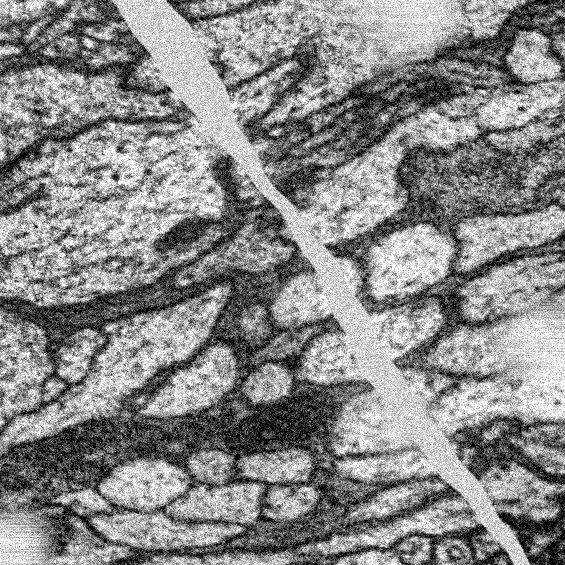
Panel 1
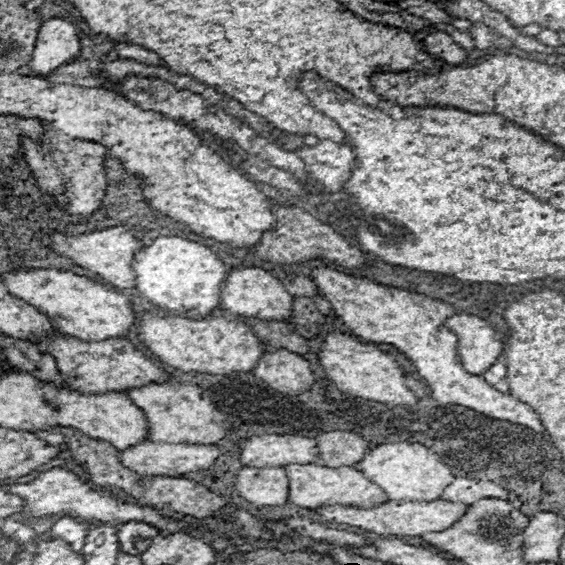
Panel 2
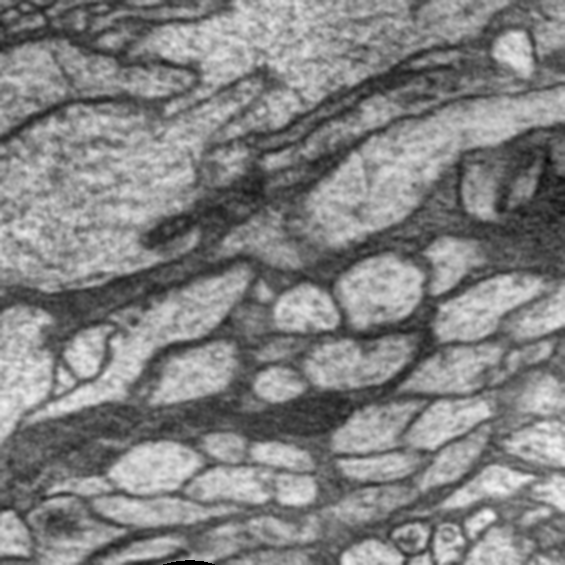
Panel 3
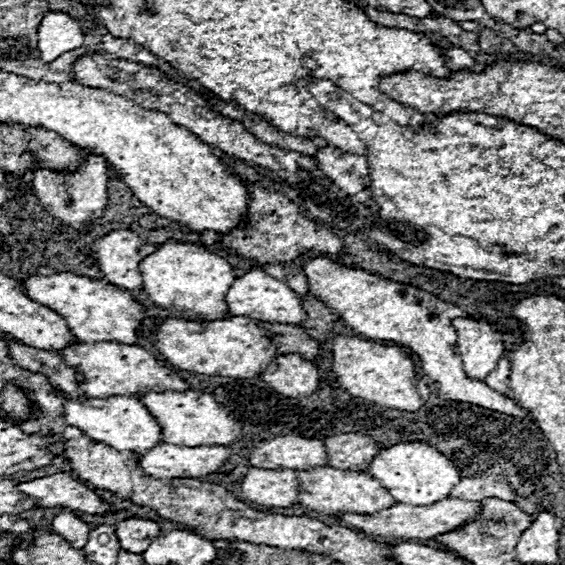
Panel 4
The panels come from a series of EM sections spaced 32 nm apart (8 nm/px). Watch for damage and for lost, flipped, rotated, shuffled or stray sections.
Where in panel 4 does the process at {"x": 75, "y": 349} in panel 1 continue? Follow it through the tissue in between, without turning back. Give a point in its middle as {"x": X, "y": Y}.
{"x": 480, "y": 349}

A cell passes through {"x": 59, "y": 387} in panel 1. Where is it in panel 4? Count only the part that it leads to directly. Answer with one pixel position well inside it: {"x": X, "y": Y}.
{"x": 498, "y": 380}

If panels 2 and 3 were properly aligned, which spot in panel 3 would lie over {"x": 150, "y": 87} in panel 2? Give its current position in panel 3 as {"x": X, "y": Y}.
{"x": 413, "y": 93}

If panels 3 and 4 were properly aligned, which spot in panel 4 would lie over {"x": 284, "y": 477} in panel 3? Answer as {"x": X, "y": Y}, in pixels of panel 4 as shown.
{"x": 279, "y": 474}

